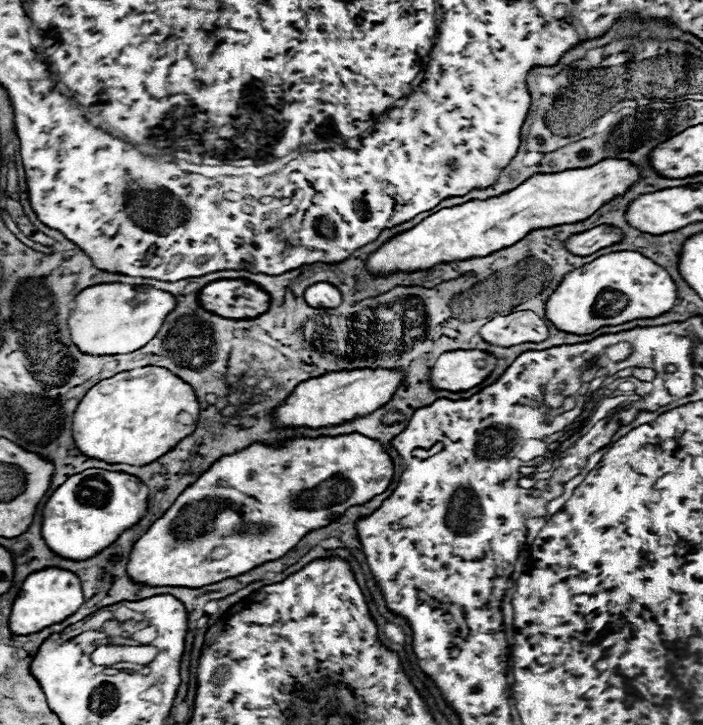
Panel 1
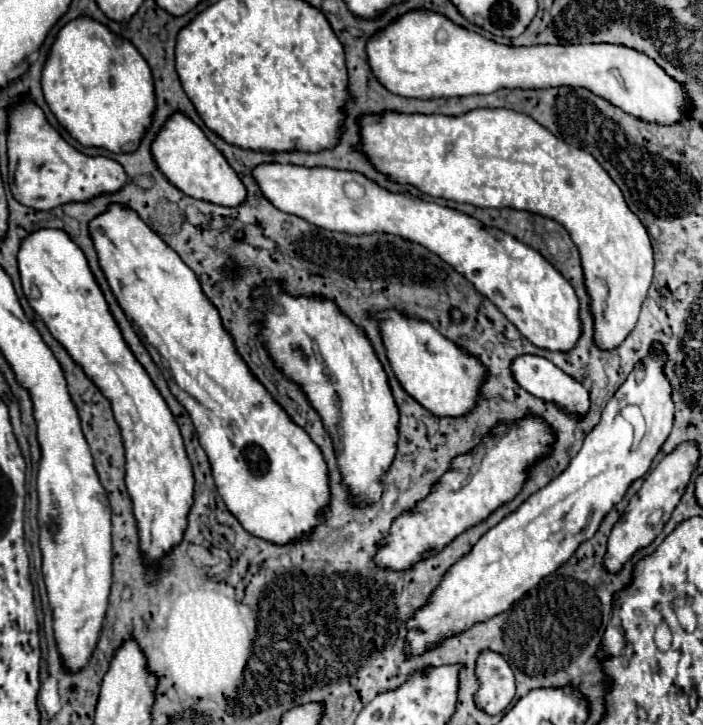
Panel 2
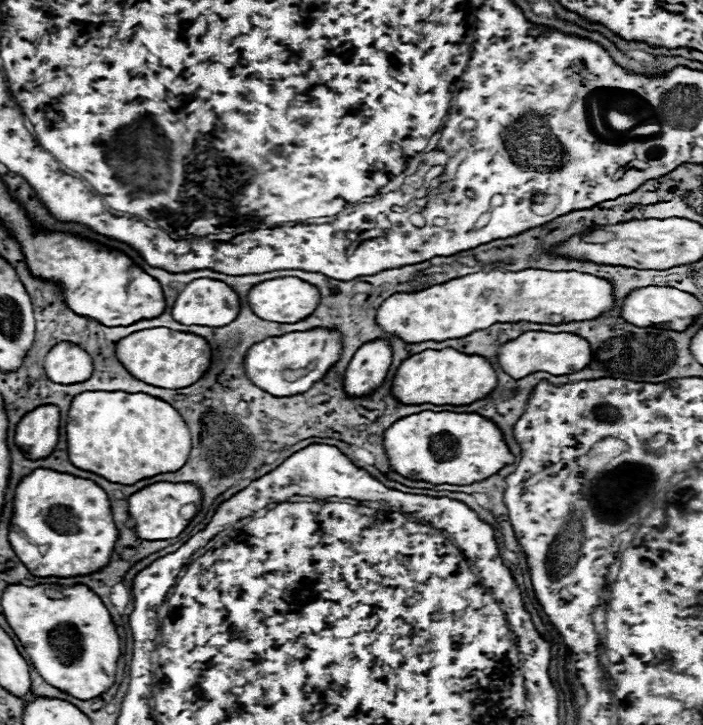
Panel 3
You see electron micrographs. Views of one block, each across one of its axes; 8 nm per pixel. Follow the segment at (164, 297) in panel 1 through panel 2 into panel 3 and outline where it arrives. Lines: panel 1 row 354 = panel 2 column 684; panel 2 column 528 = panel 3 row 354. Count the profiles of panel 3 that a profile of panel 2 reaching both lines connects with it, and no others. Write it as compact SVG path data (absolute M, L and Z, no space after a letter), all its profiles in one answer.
M60 342L44 358L46 376L56 384L76 384L92 376L92 358L72 342Z

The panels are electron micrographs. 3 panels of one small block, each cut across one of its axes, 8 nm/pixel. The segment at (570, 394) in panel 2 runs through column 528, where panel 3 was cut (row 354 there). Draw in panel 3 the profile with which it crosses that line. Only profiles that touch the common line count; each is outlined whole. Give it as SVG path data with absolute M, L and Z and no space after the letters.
M388 338L366 342L346 368L344 388L350 396L366 396L382 384L392 364L392 346Z

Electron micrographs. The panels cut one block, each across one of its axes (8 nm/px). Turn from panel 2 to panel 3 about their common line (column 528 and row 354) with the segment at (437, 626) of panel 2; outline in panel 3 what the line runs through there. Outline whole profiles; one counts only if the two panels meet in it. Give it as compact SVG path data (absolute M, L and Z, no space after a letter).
M524 332L518 338L500 346L498 364L506 374L510 374L516 380L520 380L528 374L534 374L534 372L548 372L554 376L562 376L562 374L578 372L578 370L586 368L586 364L590 364L590 346L586 344L584 338L570 334L570 332L558 332L558 334Z

